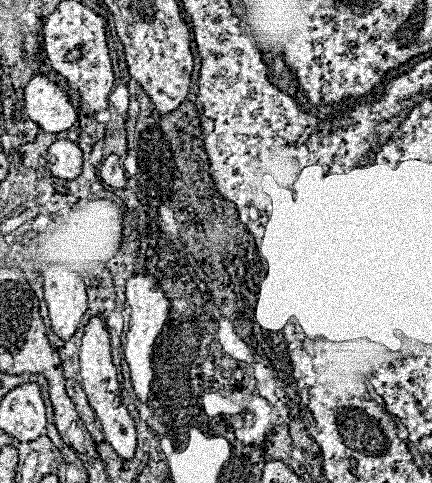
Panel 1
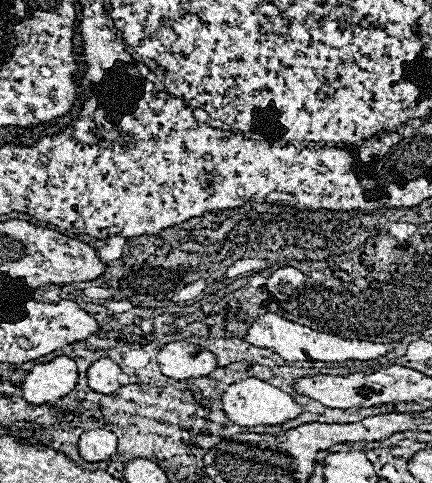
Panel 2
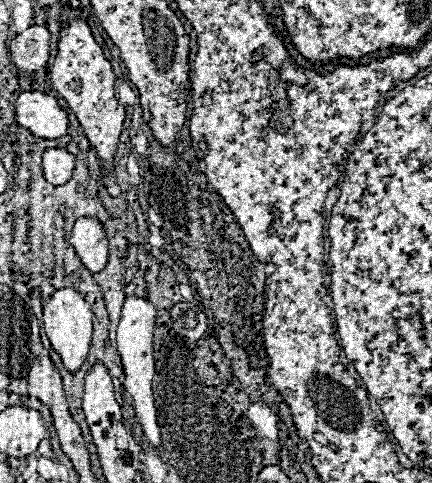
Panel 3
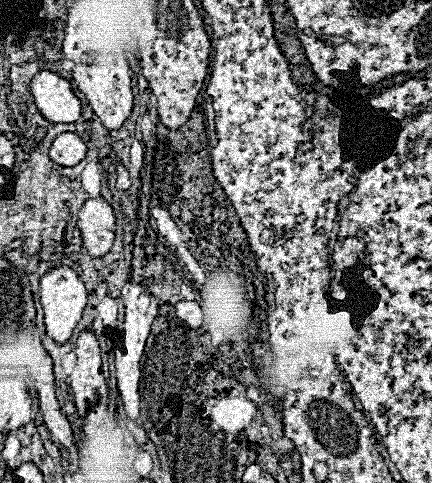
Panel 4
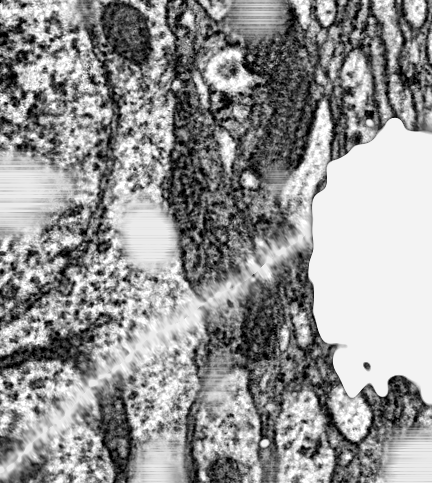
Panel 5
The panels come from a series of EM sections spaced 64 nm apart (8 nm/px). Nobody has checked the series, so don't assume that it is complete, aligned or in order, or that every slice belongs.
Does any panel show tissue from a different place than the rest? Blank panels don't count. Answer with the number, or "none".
none

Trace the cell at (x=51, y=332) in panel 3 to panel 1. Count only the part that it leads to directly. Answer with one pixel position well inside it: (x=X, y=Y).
(x=65, y=292)

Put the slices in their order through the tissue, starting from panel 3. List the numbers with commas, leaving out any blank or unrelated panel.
3, 2, 4, 5, 1

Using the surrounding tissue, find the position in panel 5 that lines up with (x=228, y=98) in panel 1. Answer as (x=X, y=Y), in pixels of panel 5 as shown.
(x=171, y=373)

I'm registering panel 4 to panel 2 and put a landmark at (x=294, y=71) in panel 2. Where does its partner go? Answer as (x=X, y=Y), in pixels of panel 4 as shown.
(x=397, y=292)

